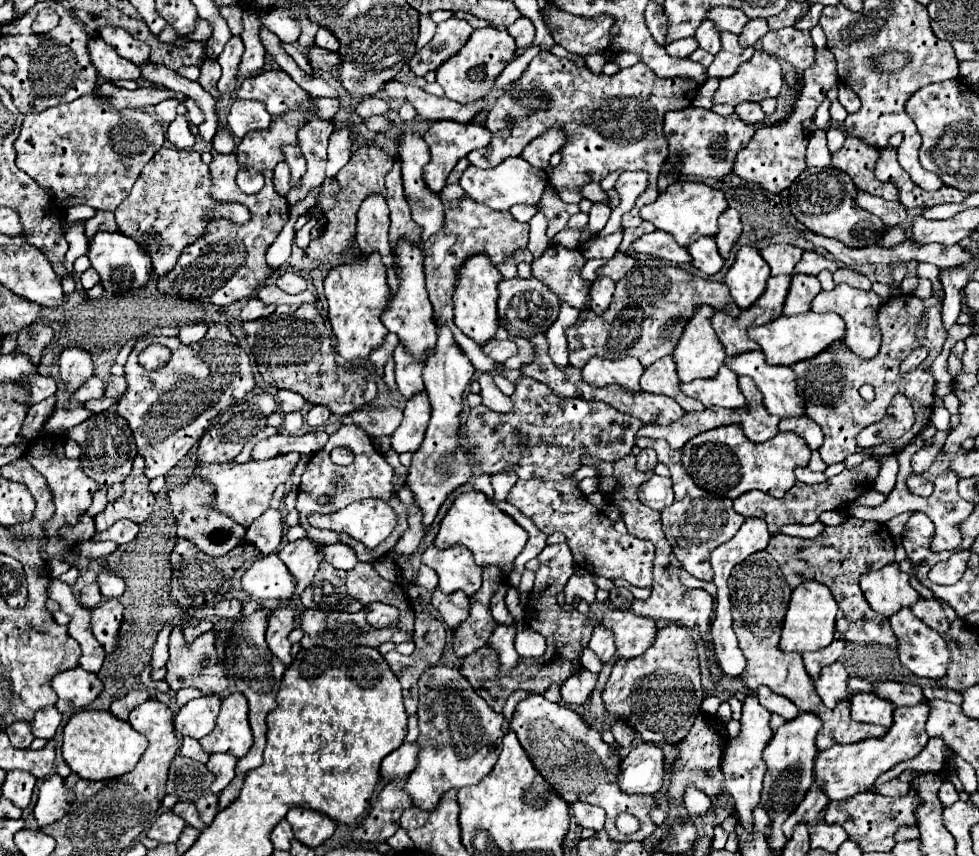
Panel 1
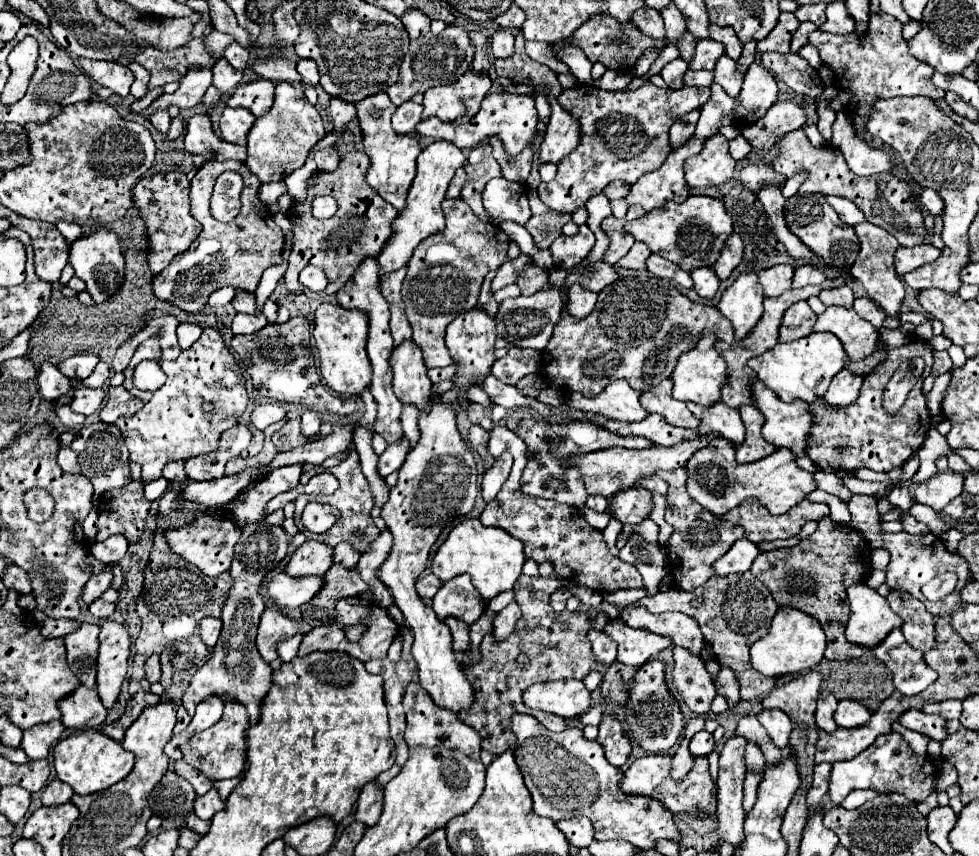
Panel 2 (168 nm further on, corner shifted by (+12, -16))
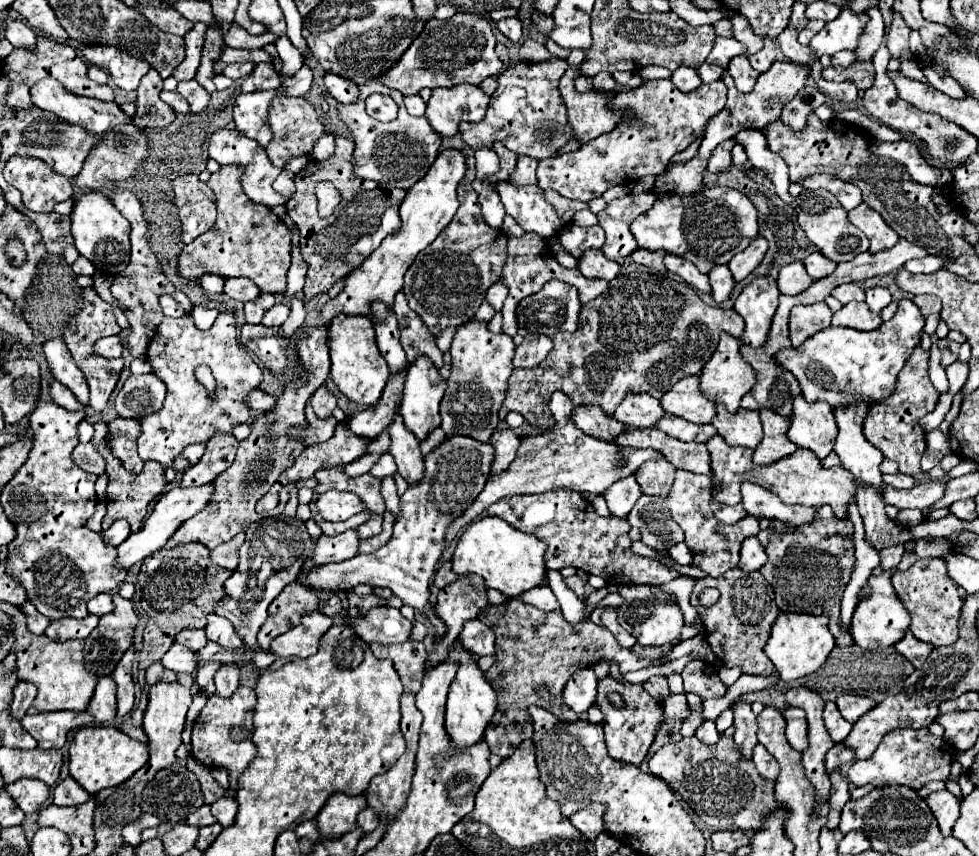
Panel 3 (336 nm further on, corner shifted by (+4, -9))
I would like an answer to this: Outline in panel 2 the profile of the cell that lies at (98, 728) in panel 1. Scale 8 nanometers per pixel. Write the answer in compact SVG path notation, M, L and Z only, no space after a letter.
M78 730L54 746L54 768L58 778L70 784L76 794L94 794L126 778L134 768L134 754L102 732Z

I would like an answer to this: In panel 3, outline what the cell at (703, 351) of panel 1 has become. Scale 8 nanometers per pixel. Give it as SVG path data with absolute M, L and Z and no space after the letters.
M720 333L720 343L716 347L716 351L712 353L712 357L704 363L702 371L700 371L700 389L702 393L714 401L714 403L722 403L726 405L726 409L730 413L736 411L736 407L740 407L740 399L752 389L754 385L754 369L740 357L738 353L740 347L740 339L728 335L728 333Z

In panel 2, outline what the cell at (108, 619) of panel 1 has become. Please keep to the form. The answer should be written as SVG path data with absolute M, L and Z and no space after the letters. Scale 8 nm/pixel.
M118 622L100 624L100 654L98 654L98 684L96 690L106 708L112 708L120 696L120 686L126 676L130 656L130 636Z

